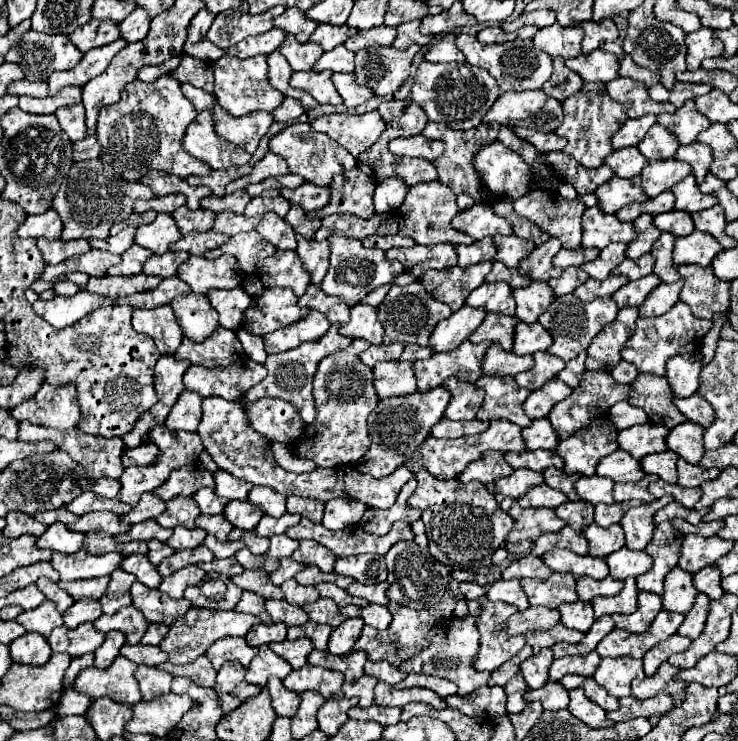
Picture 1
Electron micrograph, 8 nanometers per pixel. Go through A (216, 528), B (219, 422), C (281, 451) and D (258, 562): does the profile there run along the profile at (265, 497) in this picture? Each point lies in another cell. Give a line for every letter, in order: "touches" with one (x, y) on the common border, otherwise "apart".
A: apart
B: touches (271, 488)
C: apart
D: apart

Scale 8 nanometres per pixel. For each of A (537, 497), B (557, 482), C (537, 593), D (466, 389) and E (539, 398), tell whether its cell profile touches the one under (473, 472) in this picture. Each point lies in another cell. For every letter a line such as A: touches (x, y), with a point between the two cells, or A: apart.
A: apart
B: apart
C: apart
D: apart
E: apart

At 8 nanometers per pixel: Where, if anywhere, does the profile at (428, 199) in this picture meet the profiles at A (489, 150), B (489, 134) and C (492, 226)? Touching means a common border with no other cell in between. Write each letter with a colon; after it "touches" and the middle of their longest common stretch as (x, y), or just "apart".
A: apart
B: touches (447, 186)
C: touches (460, 230)

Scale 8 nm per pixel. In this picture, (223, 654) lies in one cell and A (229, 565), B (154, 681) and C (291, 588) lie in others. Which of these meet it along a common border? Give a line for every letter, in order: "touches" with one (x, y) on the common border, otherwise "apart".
A: apart
B: apart
C: apart

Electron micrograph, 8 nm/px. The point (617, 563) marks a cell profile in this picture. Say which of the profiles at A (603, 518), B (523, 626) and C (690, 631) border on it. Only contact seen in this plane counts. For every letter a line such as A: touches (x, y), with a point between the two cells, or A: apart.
A: apart
B: apart
C: apart

